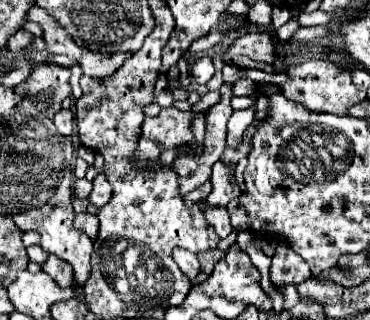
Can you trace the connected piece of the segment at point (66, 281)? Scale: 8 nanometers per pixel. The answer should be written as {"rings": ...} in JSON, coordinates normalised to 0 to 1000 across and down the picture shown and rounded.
{"rings":[[[135,797],[130,816],[114,828],[114,847],[130,853],[151,878],[151,891],[195,897],[195,834],[178,816]]]}

